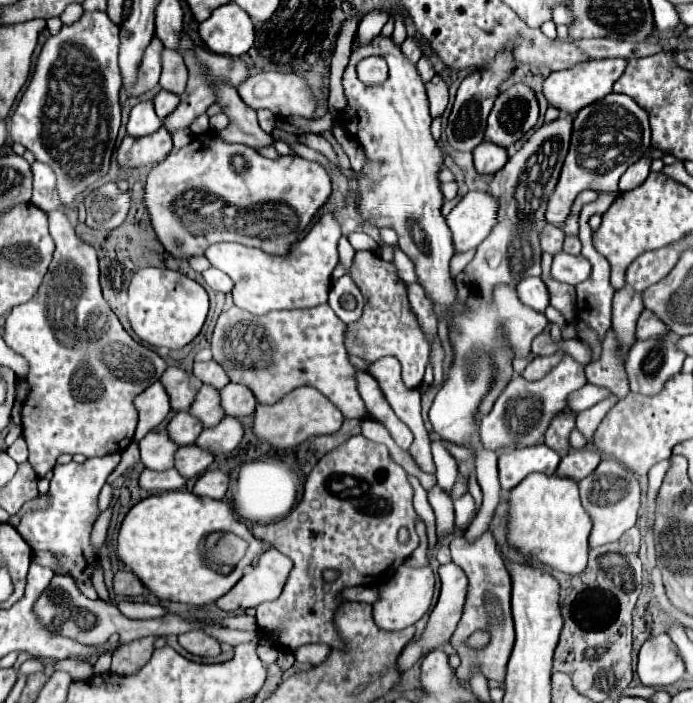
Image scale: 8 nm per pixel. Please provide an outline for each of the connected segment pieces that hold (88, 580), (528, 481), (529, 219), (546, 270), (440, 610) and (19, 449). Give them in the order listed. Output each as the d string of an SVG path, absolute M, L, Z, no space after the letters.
M120 453L106 457L92 457L82 465L74 461L70 461L68 465L56 465L48 491L48 507L24 513L18 525L18 533L24 537L24 541L28 541L32 551L54 553L60 563L56 575L70 575L76 581L78 589L88 599L98 599L98 593L92 585L92 573L100 569L100 561L90 541L94 521L100 515L98 495L102 485L106 483L106 477L118 463L120 463Z
M530 473L510 491L510 541L542 565L578 575L588 563L588 535L592 521L580 503L578 483L570 477Z
M562 113L556 121L542 125L510 161L492 175L486 193L496 197L498 223L492 233L480 243L474 259L466 265L466 275L476 285L486 301L492 299L496 285L518 285L524 277L540 275L540 241L538 233L544 227L544 211L548 193L554 191L562 163L568 155L574 117Z
M542 253L542 281L548 287L550 305L562 313L566 323L570 323L576 314L576 291L572 285L558 283L550 277L550 263L552 263L552 255Z
M454 563L440 565L438 573L440 573L440 581L442 581L440 599L438 599L436 607L434 607L432 613L430 613L430 621L428 621L428 627L426 627L422 639L420 639L418 643L410 643L410 645L402 651L402 655L400 655L400 659L398 659L398 671L410 669L410 667L418 661L418 657L420 657L424 651L436 649L436 647L440 647L442 643L446 643L446 641L452 637L452 633L454 633L454 629L456 629L456 623L460 621L462 607L464 607L464 599L466 599L466 585L468 585L466 573L464 573L458 565L454 565Z
M18 437L10 447L8 447L8 455L16 461L16 463L24 463L28 459L28 449L22 437Z

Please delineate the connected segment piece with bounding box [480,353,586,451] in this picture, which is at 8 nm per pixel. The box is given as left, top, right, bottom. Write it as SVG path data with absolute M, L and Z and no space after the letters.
M564 353L562 361L552 367L542 379L526 381L522 377L514 377L504 393L498 397L492 411L480 423L480 441L484 449L514 449L514 447L528 447L540 443L544 431L550 425L550 419L568 407L568 395L578 391L586 383L586 365Z

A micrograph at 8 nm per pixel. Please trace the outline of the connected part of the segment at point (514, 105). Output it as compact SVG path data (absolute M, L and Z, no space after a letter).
M512 85L500 93L488 117L486 139L508 147L522 139L538 123L538 99L528 85Z

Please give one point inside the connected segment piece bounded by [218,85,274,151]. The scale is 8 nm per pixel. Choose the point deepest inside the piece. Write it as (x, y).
(243, 128)

